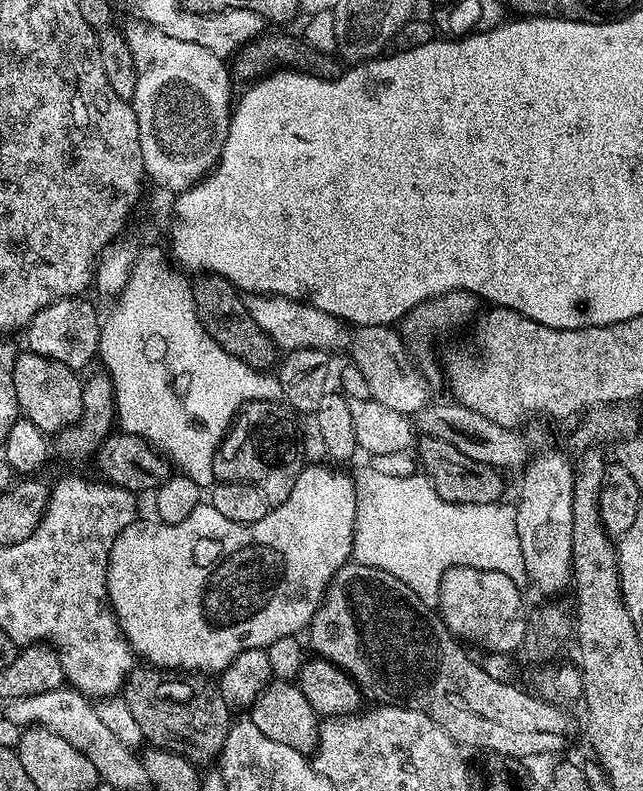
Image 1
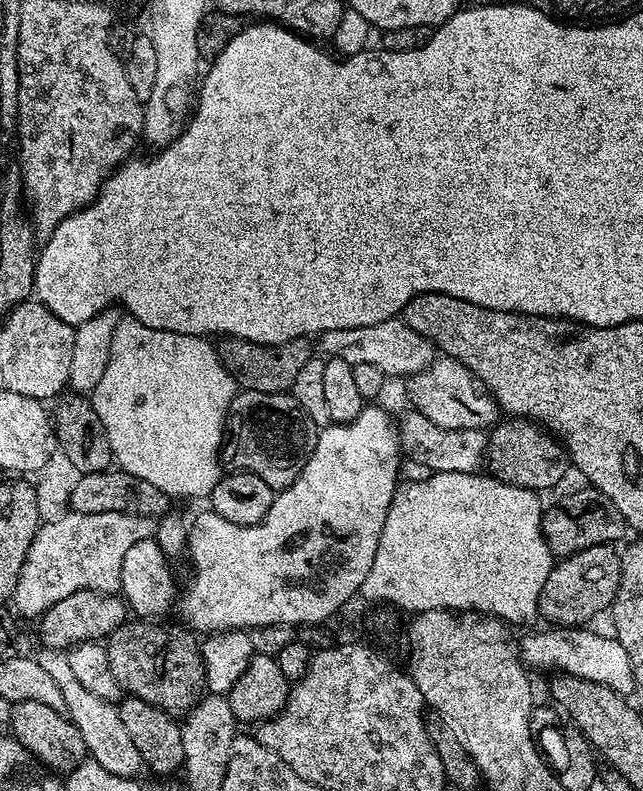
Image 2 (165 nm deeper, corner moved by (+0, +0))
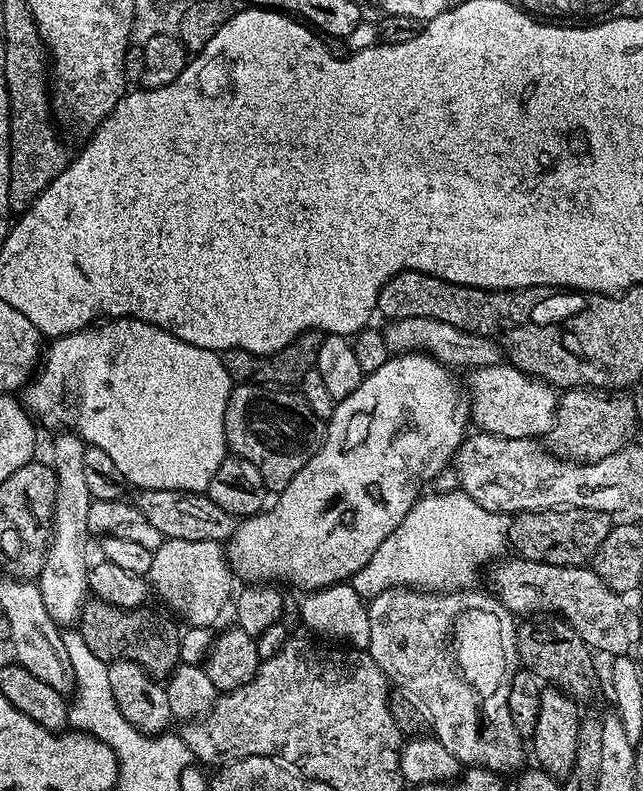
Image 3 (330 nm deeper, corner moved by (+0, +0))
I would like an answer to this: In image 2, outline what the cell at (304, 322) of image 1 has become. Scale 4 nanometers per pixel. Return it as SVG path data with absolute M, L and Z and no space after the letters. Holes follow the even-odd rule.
M402 318L378 322L374 326L354 326L350 330L326 330L325 332L319 333L318 348L319 351L321 348L325 352L323 355L328 358L340 356L342 362L378 366L378 370L382 370L385 377L388 378L392 378L392 376L411 378L414 374L418 374L424 370L426 366L430 366L438 356L436 345L431 344L422 334L418 334L418 330L410 330L410 326L406 326L406 322Z

